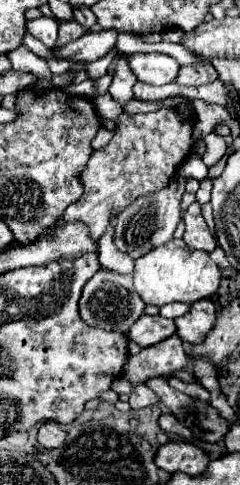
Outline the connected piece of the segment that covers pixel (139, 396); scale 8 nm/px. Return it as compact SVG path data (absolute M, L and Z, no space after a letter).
M145 384L133 386L133 390L129 394L129 406L131 408L145 408L145 406L151 406L157 402L159 402L157 394L153 394L153 390L149 390Z

